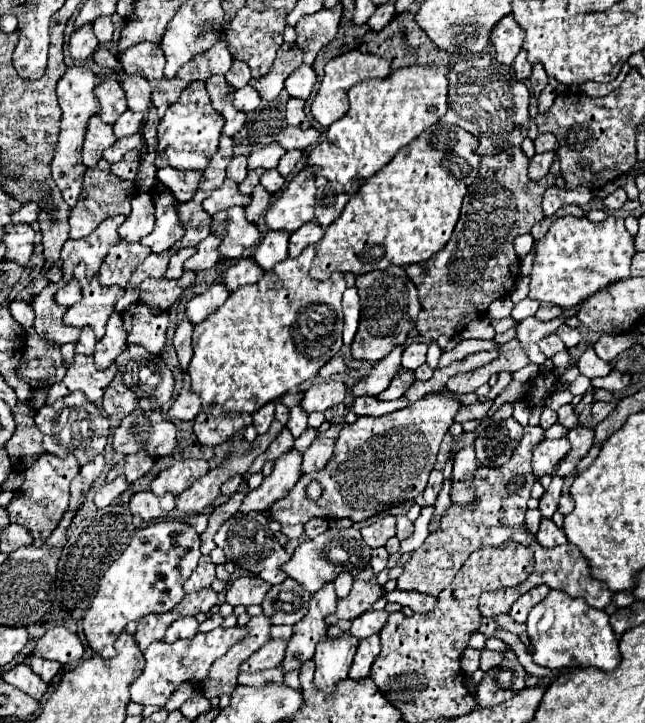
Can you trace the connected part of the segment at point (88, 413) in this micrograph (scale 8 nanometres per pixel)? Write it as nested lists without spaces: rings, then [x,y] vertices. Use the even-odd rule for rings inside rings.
[[[77,390],[65,398],[59,398],[55,404],[51,406],[43,406],[39,412],[37,412],[37,418],[35,418],[39,430],[43,432],[45,440],[43,440],[43,446],[47,452],[51,454],[57,454],[61,458],[73,454],[77,456],[79,460],[93,460],[97,454],[101,454],[107,446],[107,438],[109,438],[109,418],[105,418],[99,408],[87,400],[87,396]]]

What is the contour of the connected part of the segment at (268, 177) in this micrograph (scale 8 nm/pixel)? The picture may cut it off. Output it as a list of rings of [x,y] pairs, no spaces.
[[[265,170],[263,176],[261,176],[261,184],[263,184],[271,194],[275,194],[275,192],[279,192],[281,186],[285,184],[285,178],[283,178],[277,170]]]

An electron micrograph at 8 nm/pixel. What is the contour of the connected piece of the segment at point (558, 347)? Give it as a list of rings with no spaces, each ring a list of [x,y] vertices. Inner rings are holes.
[[[553,332],[553,334],[549,334],[549,336],[545,336],[541,342],[539,342],[539,348],[541,348],[541,352],[547,356],[547,358],[551,358],[553,354],[557,354],[557,352],[563,352],[563,350],[567,350],[565,348],[565,344],[559,340],[559,336]]]

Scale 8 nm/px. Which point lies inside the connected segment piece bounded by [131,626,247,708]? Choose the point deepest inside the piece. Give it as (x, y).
(167, 666)

